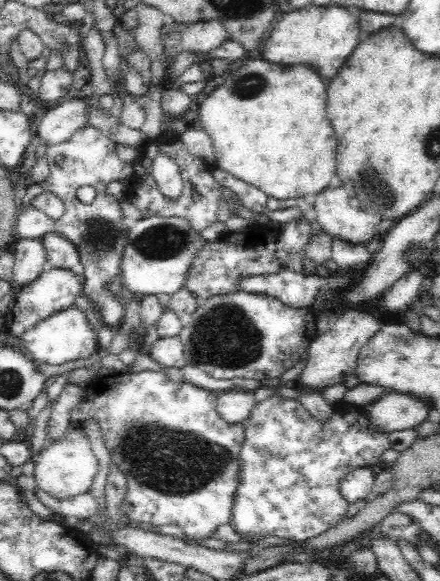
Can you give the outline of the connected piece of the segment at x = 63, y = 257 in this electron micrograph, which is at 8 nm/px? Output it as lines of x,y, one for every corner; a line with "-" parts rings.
48,232
40,238
45,244
48,267
70,271
78,280
83,277
83,268
78,257
78,250
68,241
55,232

